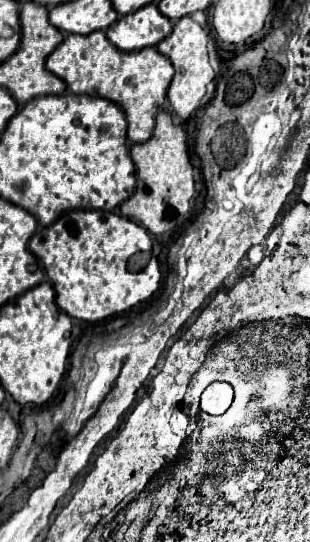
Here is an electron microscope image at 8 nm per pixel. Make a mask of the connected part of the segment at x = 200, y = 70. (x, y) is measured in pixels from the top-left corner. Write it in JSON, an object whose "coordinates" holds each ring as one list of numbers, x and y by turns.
{"coordinates":[[183,17,175,23,171,37,167,37,165,41,161,41,157,45,157,51,163,53,173,63,175,75,173,75,173,81,169,85,167,99,171,103,173,111,183,119,189,119,191,113,199,107,199,101,203,99,207,85,215,77,213,67,209,63,209,55,207,55,207,41,209,41,207,31,199,23,195,23,191,17]]}

